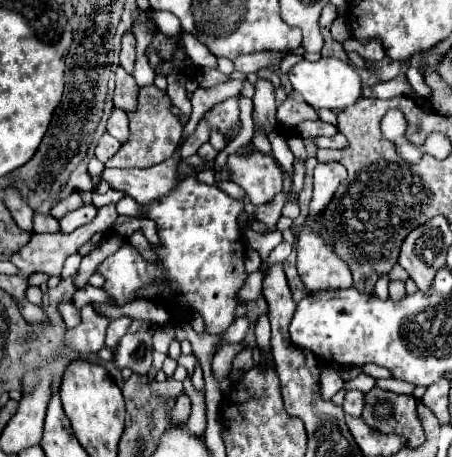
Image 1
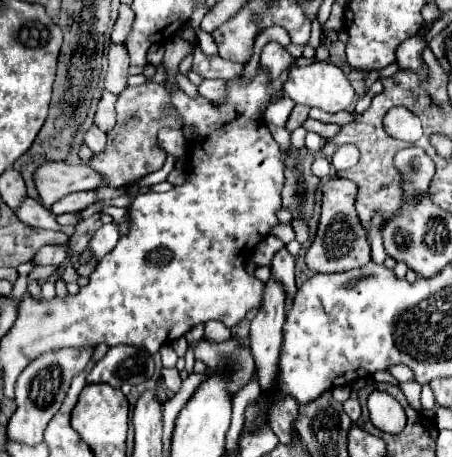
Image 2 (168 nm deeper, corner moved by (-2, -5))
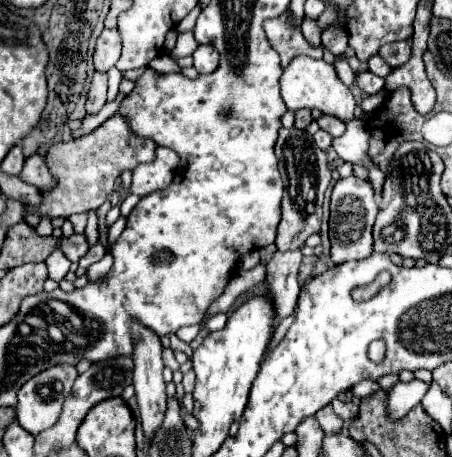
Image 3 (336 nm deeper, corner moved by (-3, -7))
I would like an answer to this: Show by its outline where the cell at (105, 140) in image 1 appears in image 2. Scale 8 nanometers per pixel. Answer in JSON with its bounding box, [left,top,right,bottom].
[85,126,107,152]

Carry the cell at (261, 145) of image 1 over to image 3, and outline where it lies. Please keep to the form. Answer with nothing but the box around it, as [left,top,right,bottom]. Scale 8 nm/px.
[301,18,322,46]

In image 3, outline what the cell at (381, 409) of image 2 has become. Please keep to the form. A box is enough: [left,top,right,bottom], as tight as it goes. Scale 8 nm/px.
[388,380,428,420]

